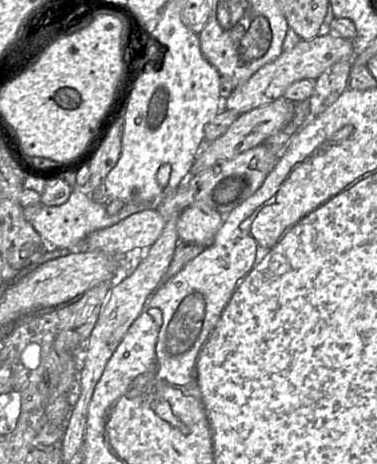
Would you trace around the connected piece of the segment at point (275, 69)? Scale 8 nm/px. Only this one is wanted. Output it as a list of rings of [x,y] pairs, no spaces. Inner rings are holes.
[[[339,34],[317,35],[310,40],[302,39],[293,49],[283,51],[278,58],[261,67],[245,83],[236,87],[223,102],[223,108],[244,114],[279,99],[292,83],[302,79],[316,80],[335,63],[352,61],[353,58],[352,41]]]

